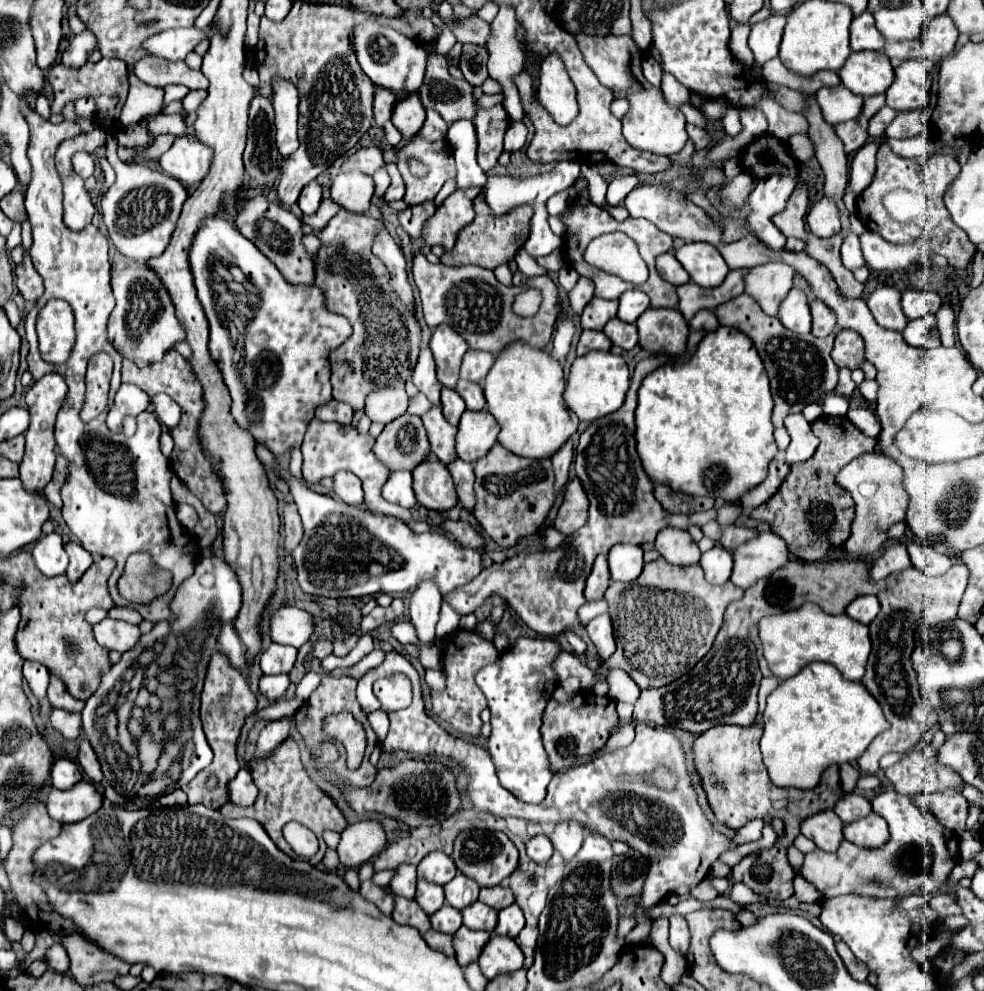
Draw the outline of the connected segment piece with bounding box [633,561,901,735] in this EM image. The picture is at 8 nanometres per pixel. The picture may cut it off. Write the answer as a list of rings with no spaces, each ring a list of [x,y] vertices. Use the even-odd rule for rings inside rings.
[[[789,561],[781,571],[759,579],[745,589],[745,597],[733,601],[725,611],[725,623],[711,647],[711,651],[683,677],[671,681],[659,689],[641,691],[635,703],[633,721],[651,721],[661,727],[679,727],[695,735],[717,725],[753,725],[757,715],[757,691],[761,671],[757,665],[755,645],[747,635],[747,629],[759,623],[761,617],[777,615],[799,609],[805,603],[819,605],[825,613],[839,615],[859,595],[879,593],[895,585],[901,577],[889,575],[883,581],[869,581],[869,567],[863,561],[821,561],[801,563]]]

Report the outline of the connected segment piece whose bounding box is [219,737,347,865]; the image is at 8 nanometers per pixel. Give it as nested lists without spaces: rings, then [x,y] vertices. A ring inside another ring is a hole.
[[[287,737],[279,747],[275,747],[275,753],[269,757],[269,759],[257,759],[257,761],[251,761],[251,776],[253,783],[257,786],[259,794],[254,804],[248,807],[240,807],[237,805],[223,805],[219,811],[224,817],[236,819],[236,818],[250,818],[257,819],[267,835],[273,839],[273,843],[283,851],[287,853],[289,857],[293,859],[299,859],[297,853],[289,847],[289,843],[285,841],[281,829],[285,823],[289,821],[297,821],[301,825],[305,825],[307,829],[311,829],[317,837],[319,837],[319,851],[309,859],[311,865],[317,865],[321,863],[323,859],[323,837],[321,833],[325,829],[331,829],[331,831],[337,831],[341,833],[345,827],[347,827],[347,821],[343,817],[343,813],[335,807],[335,803],[321,791],[317,789],[317,785],[307,777],[307,773],[303,771],[303,765],[299,761],[299,749],[297,749],[297,743]]]

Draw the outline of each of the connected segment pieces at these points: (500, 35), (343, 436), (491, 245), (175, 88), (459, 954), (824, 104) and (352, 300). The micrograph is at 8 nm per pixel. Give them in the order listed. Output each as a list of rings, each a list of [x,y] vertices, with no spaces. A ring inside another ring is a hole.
[[[499,5],[499,13],[497,13],[497,17],[491,23],[491,41],[489,41],[489,53],[491,53],[491,57],[489,57],[487,69],[489,69],[489,77],[495,79],[495,81],[499,81],[499,85],[501,85],[503,107],[509,113],[509,117],[513,121],[523,121],[525,111],[523,111],[521,97],[519,97],[519,91],[517,91],[517,85],[515,85],[515,77],[523,71],[525,57],[523,57],[523,53],[519,49],[519,41],[515,39],[515,25],[517,25],[515,9],[511,9],[511,5]]]
[[[315,417],[307,425],[307,433],[305,433],[305,439],[303,439],[303,445],[301,445],[301,451],[303,451],[303,479],[317,483],[325,477],[333,477],[339,469],[347,469],[363,481],[365,505],[367,505],[369,511],[381,513],[381,515],[391,515],[391,517],[397,517],[397,519],[407,523],[407,521],[413,519],[411,511],[403,509],[399,505],[387,503],[381,497],[381,487],[385,485],[385,481],[389,477],[389,471],[375,457],[373,443],[375,443],[375,439],[369,433],[359,433],[359,429],[355,425],[339,425],[335,421],[319,421]]]
[[[477,197],[475,211],[477,211],[475,221],[459,233],[455,247],[451,251],[443,253],[441,263],[445,263],[445,265],[479,265],[485,269],[495,269],[497,265],[513,259],[515,253],[525,245],[525,241],[529,237],[529,219],[533,215],[531,207],[521,205],[507,215],[491,217],[489,207],[485,205],[483,197]]]
[[[167,85],[167,87],[165,87],[163,107],[165,107],[165,105],[169,105],[171,101],[181,101],[187,93],[189,93],[189,89],[187,89],[187,87],[183,87],[183,85]]]
[[[465,925],[459,927],[459,931],[453,935],[453,943],[455,943],[455,959],[459,961],[461,967],[475,963],[481,949],[485,947],[485,943],[491,939],[491,933],[487,931],[475,931],[475,929],[467,929]]]
[[[843,85],[837,87],[823,87],[815,93],[817,103],[823,111],[823,117],[831,123],[837,125],[847,119],[855,119],[861,113],[863,97],[851,93]]]
[[[341,209],[329,225],[319,231],[319,239],[323,247],[317,253],[317,275],[315,285],[323,289],[325,305],[333,313],[349,317],[353,327],[351,337],[339,345],[339,349],[331,351],[329,361],[333,367],[333,397],[349,403],[355,411],[363,409],[365,397],[383,387],[403,385],[415,367],[419,353],[421,329],[419,323],[401,307],[401,301],[389,287],[389,271],[385,265],[371,253],[373,231],[383,225],[381,219],[369,219],[363,215],[347,213]],[[369,277],[371,281],[359,279]],[[375,309],[375,343],[367,343],[367,325],[365,315],[373,315]]]

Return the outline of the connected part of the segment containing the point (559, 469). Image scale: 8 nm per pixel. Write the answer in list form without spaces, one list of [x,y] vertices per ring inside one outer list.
[[[565,441],[559,451],[555,451],[555,455],[551,457],[553,461],[553,469],[555,469],[555,489],[561,489],[567,483],[567,475],[569,475],[569,465],[573,461],[573,441]]]

